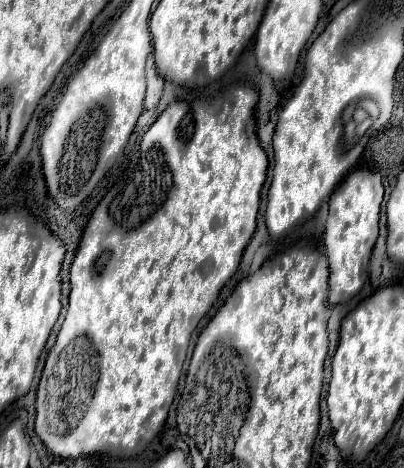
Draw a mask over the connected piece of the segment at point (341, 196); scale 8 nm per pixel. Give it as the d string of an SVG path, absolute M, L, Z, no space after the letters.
M353 170L337 186L329 200L329 218L325 228L325 254L331 268L329 302L341 304L357 294L367 278L367 264L379 234L379 208L383 202L383 182L369 170Z

